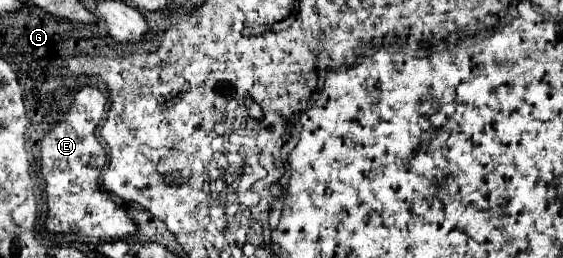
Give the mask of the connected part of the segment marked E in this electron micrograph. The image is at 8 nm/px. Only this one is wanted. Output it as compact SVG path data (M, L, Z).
M83 87L75 93L71 109L41 141L41 173L49 193L49 211L45 227L49 233L81 233L101 241L119 241L137 233L135 221L119 207L99 183L105 165L105 149L97 145L95 129L103 119L105 95L97 87Z

